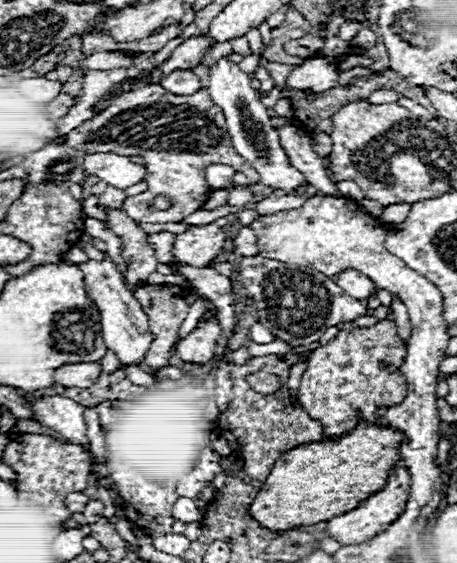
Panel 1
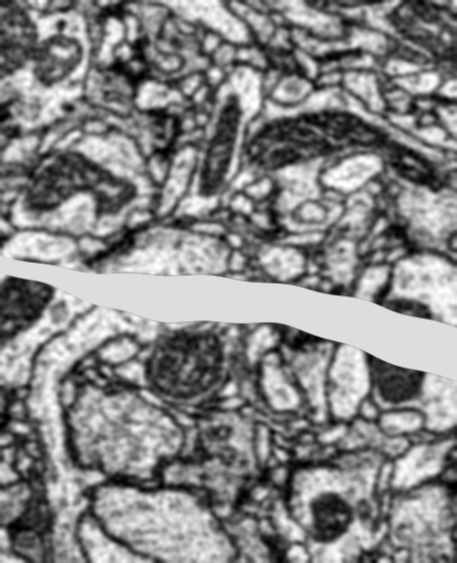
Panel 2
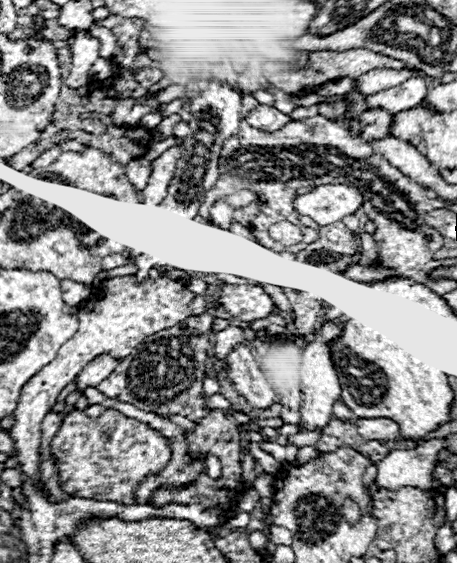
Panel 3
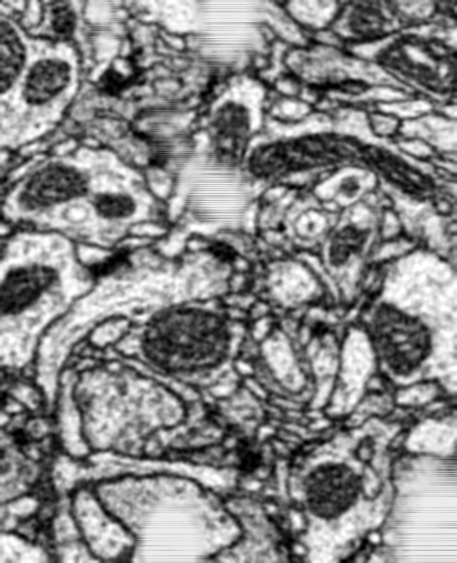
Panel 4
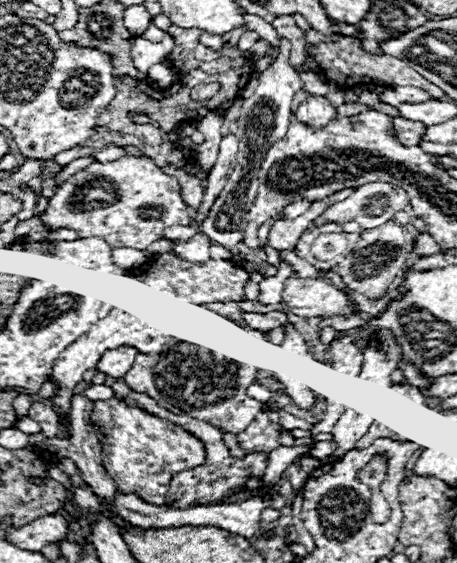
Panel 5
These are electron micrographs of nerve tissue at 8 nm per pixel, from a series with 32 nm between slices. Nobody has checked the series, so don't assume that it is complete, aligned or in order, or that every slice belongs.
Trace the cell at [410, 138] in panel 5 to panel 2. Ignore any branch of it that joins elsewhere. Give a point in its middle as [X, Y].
[400, 101]

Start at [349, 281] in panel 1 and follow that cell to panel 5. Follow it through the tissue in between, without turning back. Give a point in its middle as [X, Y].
[115, 364]

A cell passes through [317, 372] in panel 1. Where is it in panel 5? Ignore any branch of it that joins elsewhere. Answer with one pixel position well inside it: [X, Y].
[138, 451]

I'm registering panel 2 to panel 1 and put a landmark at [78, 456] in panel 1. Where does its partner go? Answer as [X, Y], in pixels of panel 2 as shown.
[397, 511]

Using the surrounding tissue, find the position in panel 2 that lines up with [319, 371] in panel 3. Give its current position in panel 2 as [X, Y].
[350, 370]

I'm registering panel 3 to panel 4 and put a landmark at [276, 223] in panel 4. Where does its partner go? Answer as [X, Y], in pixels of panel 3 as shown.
[248, 223]

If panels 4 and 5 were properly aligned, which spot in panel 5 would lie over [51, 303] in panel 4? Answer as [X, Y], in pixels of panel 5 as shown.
[69, 328]

